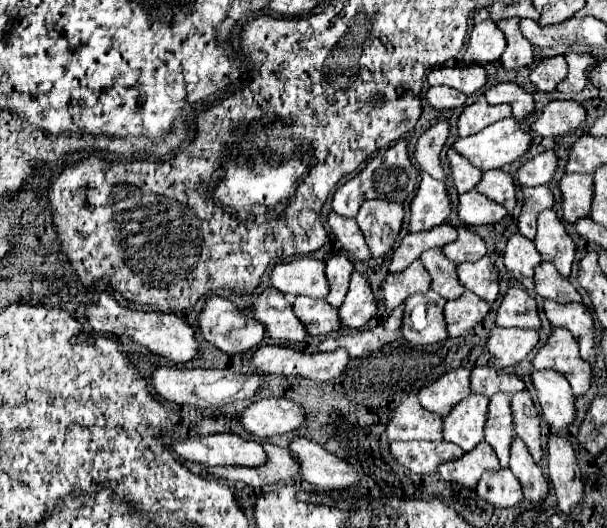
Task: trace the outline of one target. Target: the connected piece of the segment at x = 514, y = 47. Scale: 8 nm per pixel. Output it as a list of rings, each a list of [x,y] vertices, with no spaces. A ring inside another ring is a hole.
[[[519,18],[501,20],[501,22],[497,22],[497,26],[501,26],[501,30],[505,30],[505,38],[507,38],[507,52],[503,52],[503,56],[501,56],[503,68],[515,70],[521,66],[531,66],[535,60],[533,46],[519,30]]]

